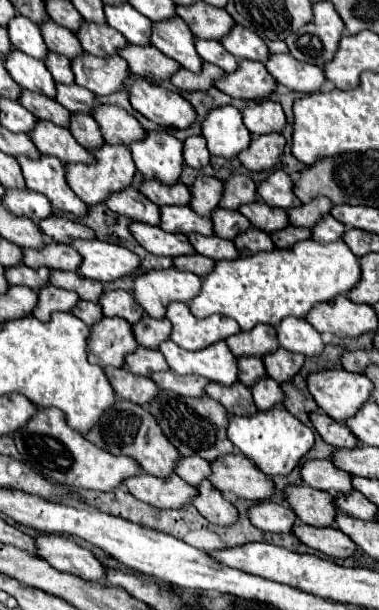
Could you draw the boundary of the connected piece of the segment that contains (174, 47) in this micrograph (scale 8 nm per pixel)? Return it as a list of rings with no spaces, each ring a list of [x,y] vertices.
[[[171,17],[165,21],[153,21],[149,41],[163,51],[167,57],[175,59],[181,67],[199,71],[201,57],[195,53],[193,33],[187,29],[185,21],[179,17]]]

